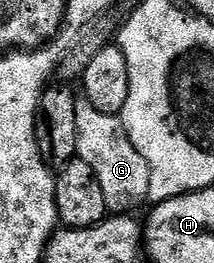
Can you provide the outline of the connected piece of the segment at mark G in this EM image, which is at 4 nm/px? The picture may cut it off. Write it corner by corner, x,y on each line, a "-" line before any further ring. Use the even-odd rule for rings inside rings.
85,96
80,97
77,101
77,148
75,153
81,160
85,160
85,164
89,164
89,168
93,168
97,181
101,183
101,192
105,196
107,209
112,215
130,215
139,205
147,202
149,164
145,164
145,156
141,156
141,152
137,152
137,148
133,148
133,140
129,140
129,136
125,132
122,117
97,112
97,108
93,108
93,104

